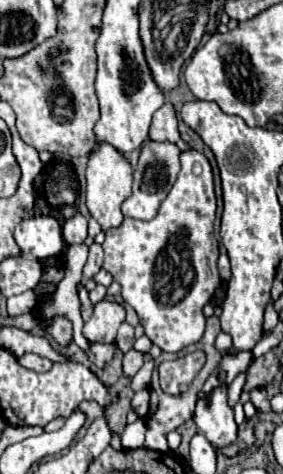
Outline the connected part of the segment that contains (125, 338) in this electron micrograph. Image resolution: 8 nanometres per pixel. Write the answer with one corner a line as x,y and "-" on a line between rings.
124,322
124,324
120,326
120,330
118,330
118,338
116,338
116,344
118,344
118,348
120,348
122,352
132,350
132,344
134,344
134,328
132,328
128,322

